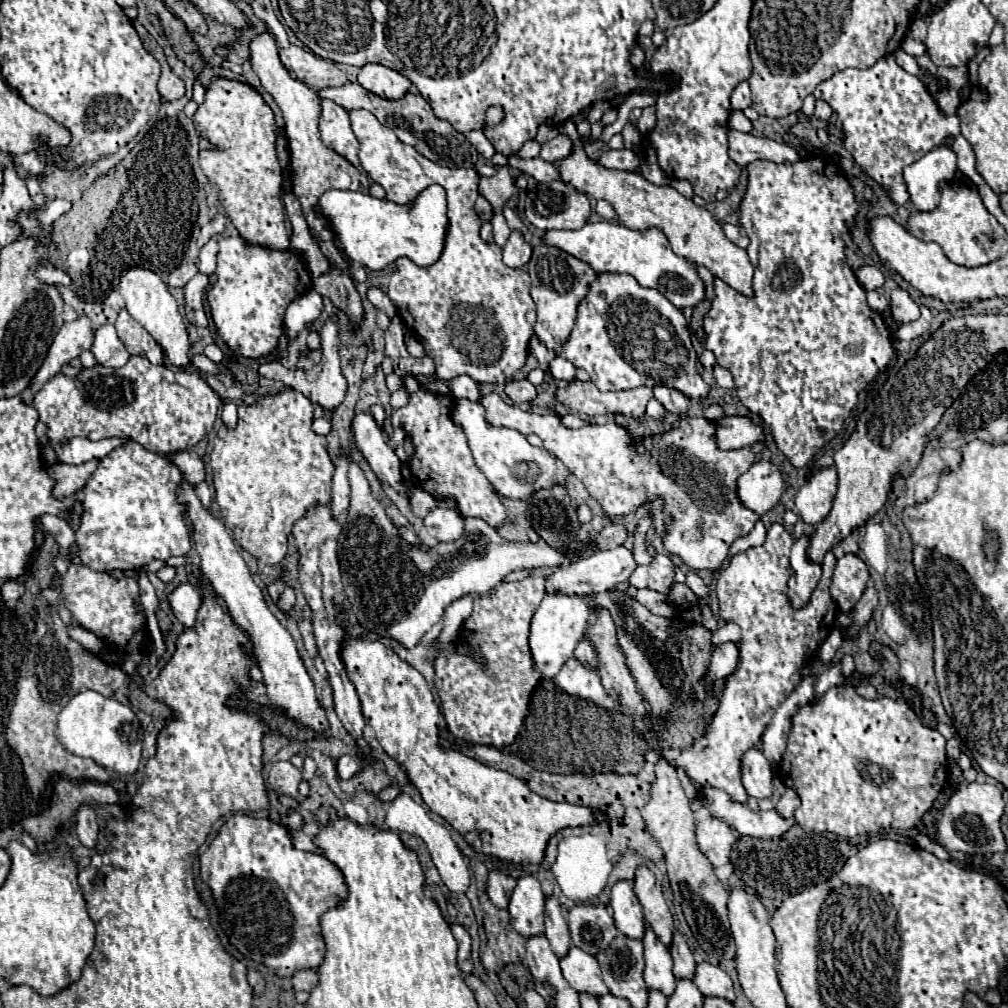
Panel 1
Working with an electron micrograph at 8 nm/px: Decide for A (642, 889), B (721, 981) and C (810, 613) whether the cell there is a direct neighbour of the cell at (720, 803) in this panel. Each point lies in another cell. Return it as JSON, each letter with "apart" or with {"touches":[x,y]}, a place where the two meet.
{"A":"apart","B":"apart","C":{"touches":[725,792]}}

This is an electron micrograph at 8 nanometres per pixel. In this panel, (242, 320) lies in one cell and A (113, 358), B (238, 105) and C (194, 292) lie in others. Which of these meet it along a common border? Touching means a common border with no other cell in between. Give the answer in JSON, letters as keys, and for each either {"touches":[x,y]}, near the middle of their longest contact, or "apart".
{"A":"apart","B":{"touches":[272,248]},"C":{"touches":[209,287]}}

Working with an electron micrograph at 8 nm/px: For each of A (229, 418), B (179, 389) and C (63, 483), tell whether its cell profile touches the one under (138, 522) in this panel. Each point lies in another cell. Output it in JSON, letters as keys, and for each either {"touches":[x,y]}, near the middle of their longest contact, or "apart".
{"A":"apart","B":{"touches":[146,448]},"C":{"touches":[90,476]}}

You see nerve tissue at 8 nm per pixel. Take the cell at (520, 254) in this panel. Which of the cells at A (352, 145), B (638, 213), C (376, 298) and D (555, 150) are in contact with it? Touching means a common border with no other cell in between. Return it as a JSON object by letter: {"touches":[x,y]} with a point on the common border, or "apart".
{"A":"apart","B":"apart","C":"apart","D":"apart"}

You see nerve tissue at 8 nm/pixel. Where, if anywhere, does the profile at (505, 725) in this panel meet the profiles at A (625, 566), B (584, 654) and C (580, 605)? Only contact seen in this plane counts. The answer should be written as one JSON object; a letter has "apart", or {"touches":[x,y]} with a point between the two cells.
{"A":{"touches":[545,584]},"B":"apart","C":{"touches":[529,638]}}

